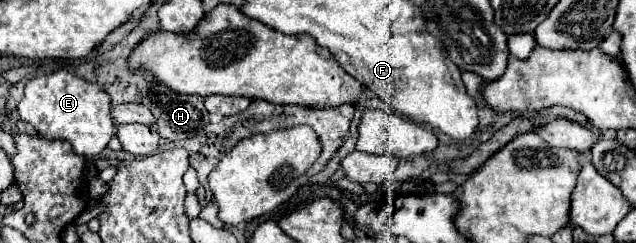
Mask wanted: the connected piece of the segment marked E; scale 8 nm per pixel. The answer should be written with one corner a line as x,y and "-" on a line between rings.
56,70
28,80
24,98
18,104
20,118
24,122
30,122
40,136
50,140
68,140
76,154
88,158
100,154
114,136
116,126
110,116
110,108
110,96
106,90
66,70

